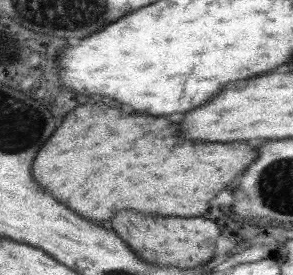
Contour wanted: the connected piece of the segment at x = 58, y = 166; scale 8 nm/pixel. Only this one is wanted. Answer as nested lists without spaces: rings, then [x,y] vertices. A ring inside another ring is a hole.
[[[98,102],[94,106],[78,106],[72,112],[72,120],[68,122],[66,118],[40,150],[34,174],[48,192],[60,198],[60,202],[94,222],[106,222],[124,208],[142,210],[146,214],[162,212],[162,216],[194,218],[208,214],[206,208],[210,208],[212,198],[226,190],[236,176],[244,174],[256,158],[258,150],[250,150],[250,144],[188,142],[180,138],[180,124],[176,122],[134,112],[128,114]],[[70,136],[80,138],[76,140],[80,142],[80,164],[72,168],[72,180]]]

